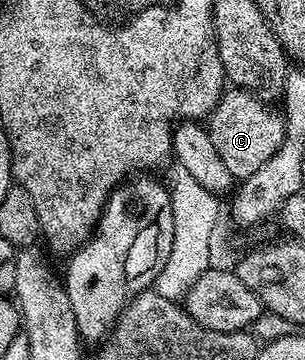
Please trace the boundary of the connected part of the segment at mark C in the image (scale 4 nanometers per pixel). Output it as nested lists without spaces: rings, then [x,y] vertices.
[[[235,87],[225,88],[220,102],[212,108],[206,128],[219,158],[233,179],[254,175],[284,144],[284,119],[279,108],[257,97],[255,93]]]

